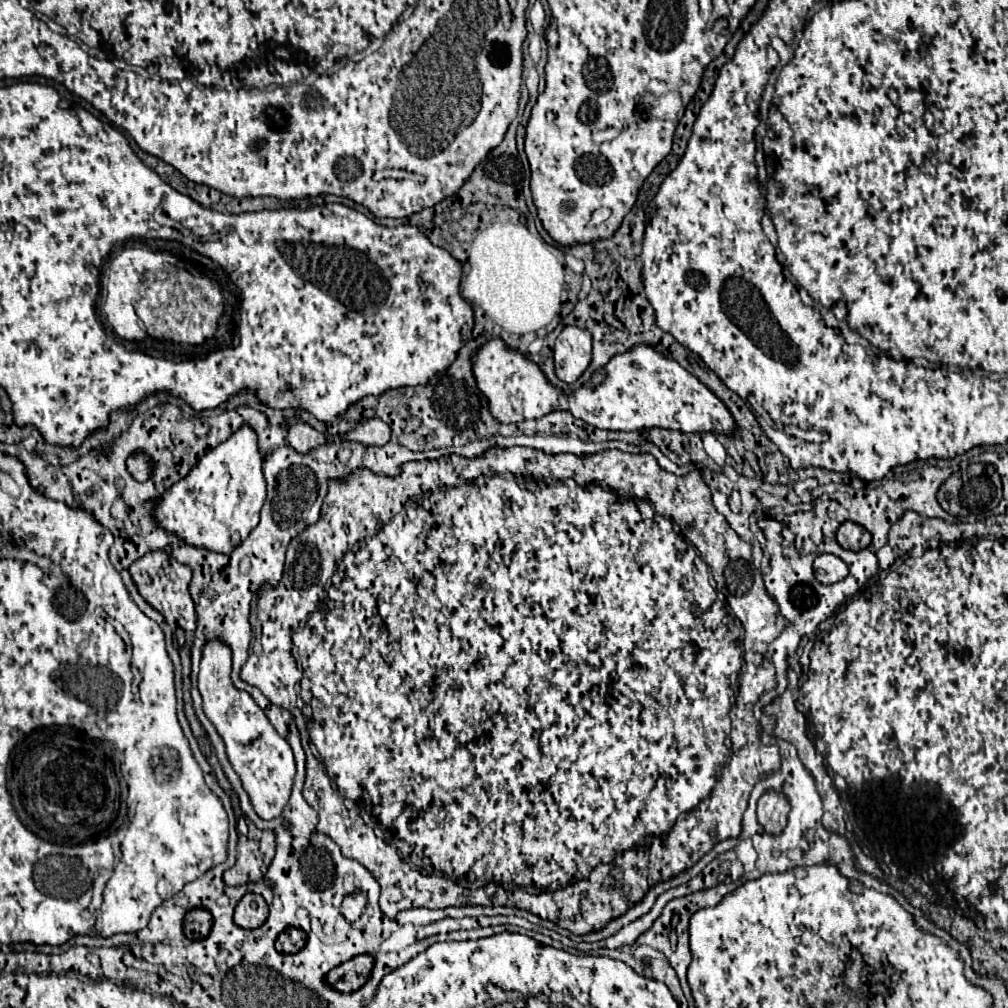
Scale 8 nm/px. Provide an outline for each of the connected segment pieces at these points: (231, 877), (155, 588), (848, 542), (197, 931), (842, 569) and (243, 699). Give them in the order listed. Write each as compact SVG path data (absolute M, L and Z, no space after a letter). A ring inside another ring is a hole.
M254 824L248 826L248 834L238 838L236 864L224 872L228 886L244 886L260 882L270 862L274 860L274 832L258 830Z
M148 552L148 556L142 556L140 560L136 560L130 568L132 580L140 592L140 596L154 608L158 610L166 622L170 624L172 630L182 628L188 630L188 642L192 646L194 640L194 630L196 630L196 612L194 612L194 602L190 598L190 590L188 584L192 580L192 570L176 560L172 560L172 556L168 556L166 552Z
M844 522L838 528L836 538L838 538L838 544L844 550L854 550L854 552L860 552L860 550L868 548L870 542L872 542L872 534L866 528L854 524L854 522Z
M194 908L184 916L184 934L188 940L204 940L212 930L212 916L204 908Z
M818 554L814 560L814 570L824 570L824 574L816 574L822 584L834 584L848 576L848 566L834 554Z
M208 644L208 648L204 648L202 654L200 676L198 676L198 688L204 700L204 712L208 720L216 726L220 738L224 740L228 760L234 772L240 776L242 786L248 792L256 814L262 820L272 820L282 814L290 798L290 790L296 774L292 748L272 728L266 714L256 706L256 702L246 692L234 688L230 680L230 670L232 670L232 656L228 648L224 648L224 644Z

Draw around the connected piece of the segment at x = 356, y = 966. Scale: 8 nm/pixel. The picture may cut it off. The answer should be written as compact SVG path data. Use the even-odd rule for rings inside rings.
M368 954L354 956L352 960L330 970L326 974L326 984L338 992L354 992L366 984L372 964L374 964L374 960Z

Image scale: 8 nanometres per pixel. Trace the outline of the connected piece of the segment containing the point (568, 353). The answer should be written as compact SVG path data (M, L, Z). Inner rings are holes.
M566 326L556 338L556 348L554 348L556 376L562 382L572 384L582 376L590 360L592 360L590 332L578 326Z

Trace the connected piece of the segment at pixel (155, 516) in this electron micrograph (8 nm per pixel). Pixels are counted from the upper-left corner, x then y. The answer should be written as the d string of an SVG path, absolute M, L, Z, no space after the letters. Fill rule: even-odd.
M248 426L240 428L226 442L210 450L186 478L152 498L152 520L188 546L230 554L258 526L260 508L266 500L262 462L256 434Z

